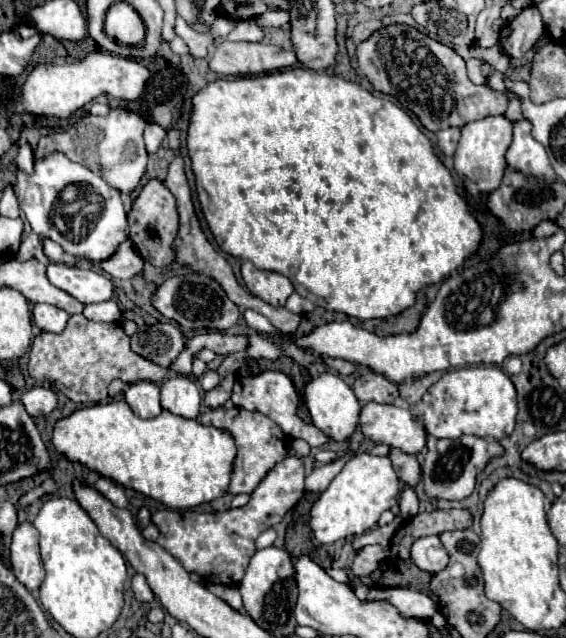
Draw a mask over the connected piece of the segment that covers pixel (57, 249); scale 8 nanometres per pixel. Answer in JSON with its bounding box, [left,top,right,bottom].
[44,239,80,265]

